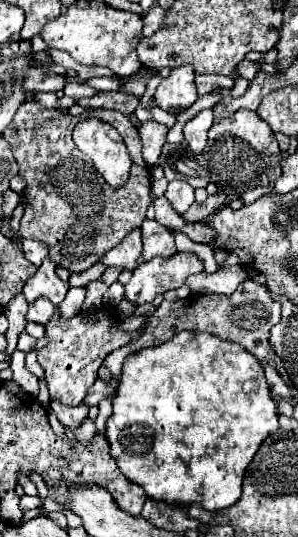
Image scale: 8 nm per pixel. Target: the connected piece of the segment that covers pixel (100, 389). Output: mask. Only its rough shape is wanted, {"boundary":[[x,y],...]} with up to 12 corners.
{"boundary":[[102,380],[90,386],[84,402],[98,406],[112,392],[116,380],[106,384]]}

